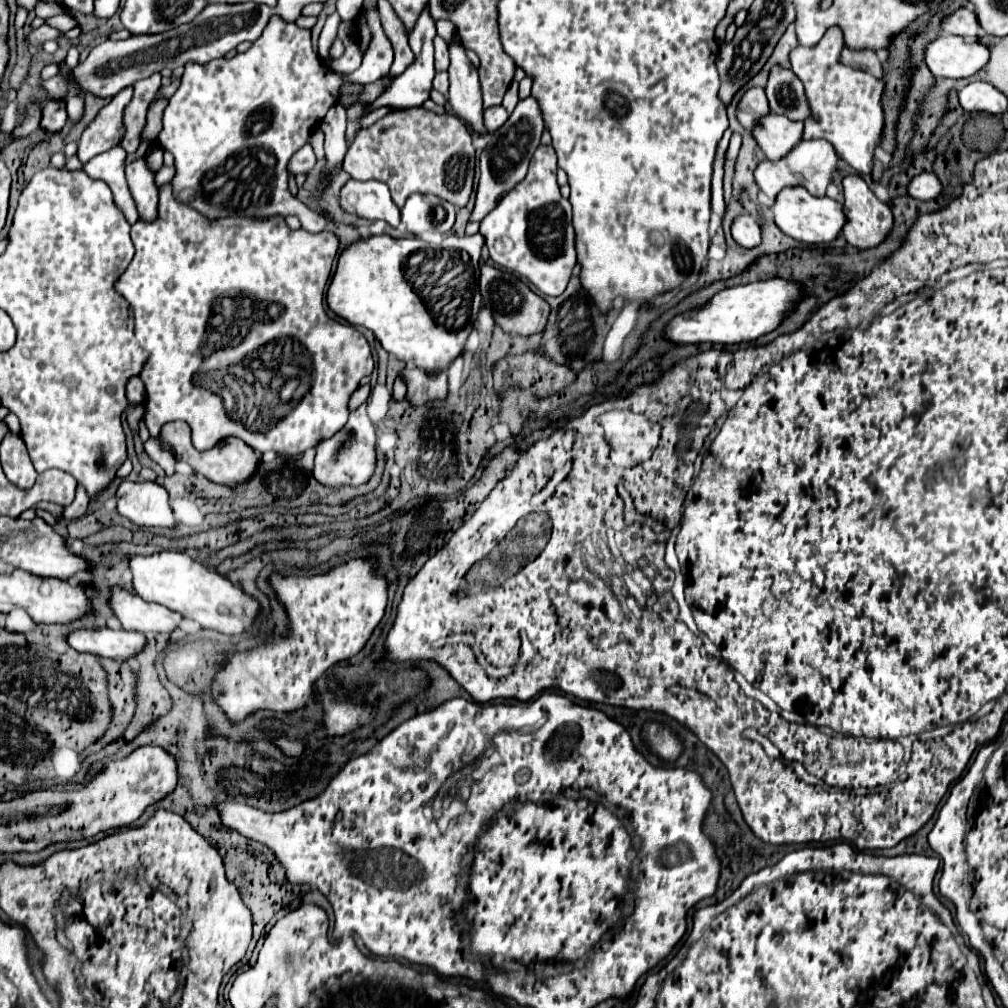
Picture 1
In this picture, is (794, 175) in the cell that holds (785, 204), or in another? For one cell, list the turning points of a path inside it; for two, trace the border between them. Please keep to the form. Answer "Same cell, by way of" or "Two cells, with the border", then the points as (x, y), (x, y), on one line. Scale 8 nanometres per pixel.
Two cells, with the border (770, 205), (776, 201), (780, 191), (788, 187), (802, 186), (816, 197), (826, 196)

